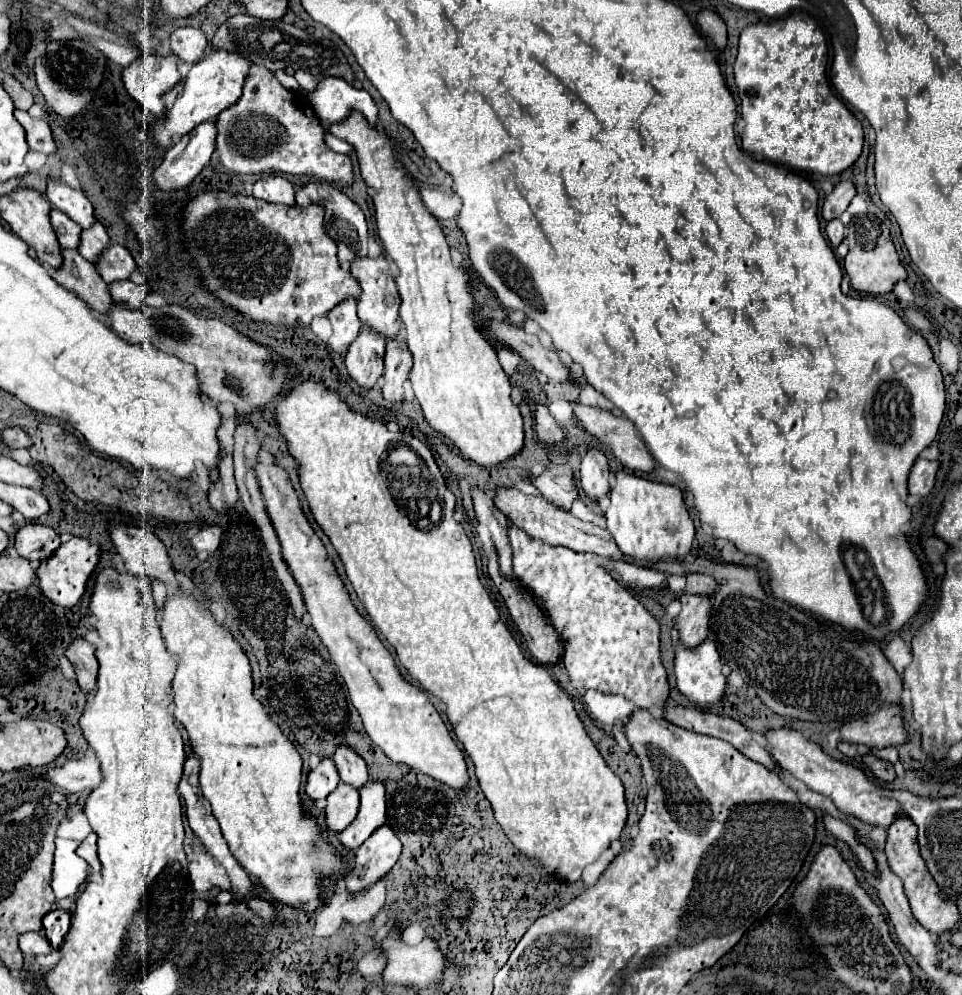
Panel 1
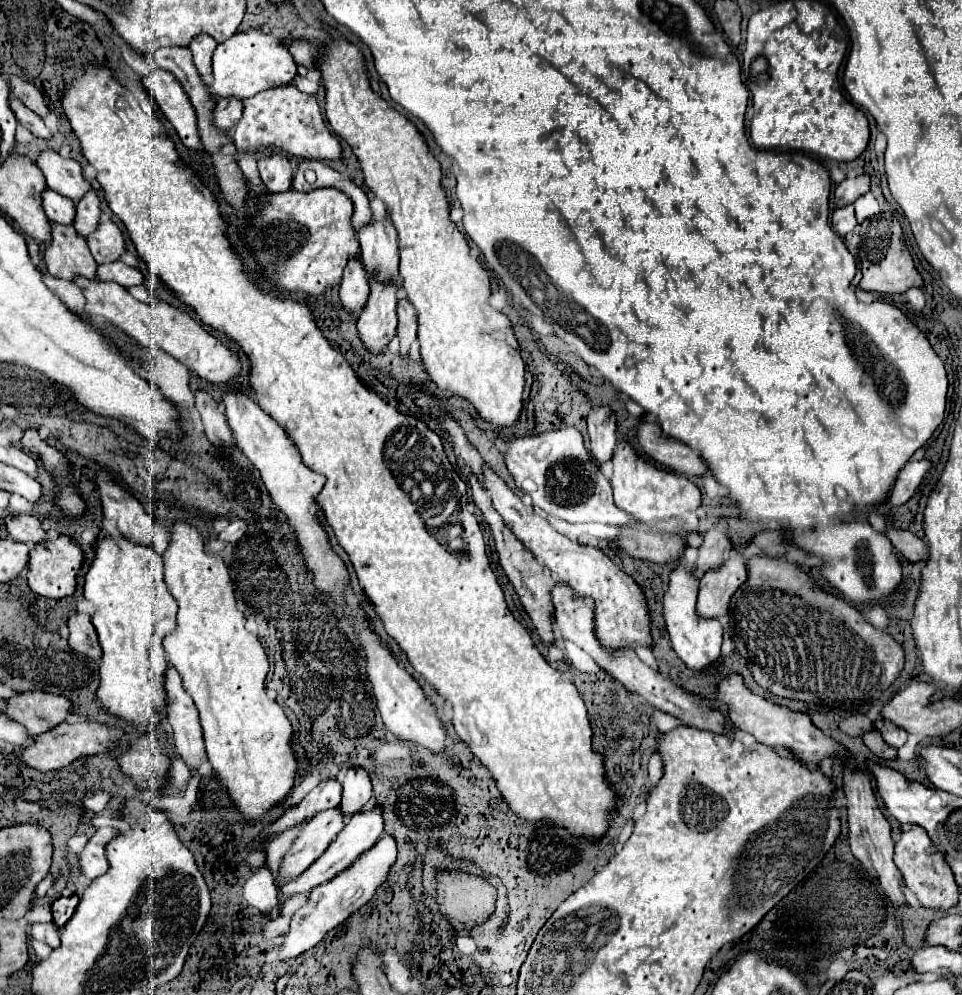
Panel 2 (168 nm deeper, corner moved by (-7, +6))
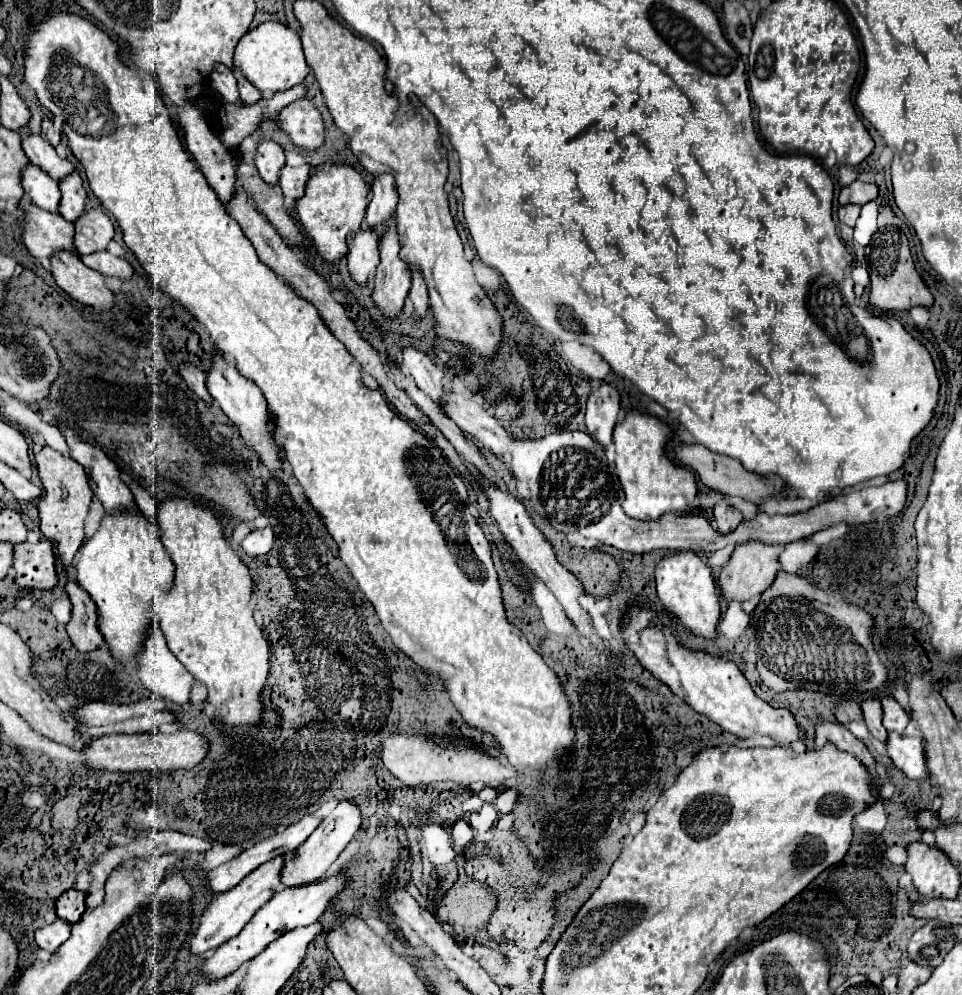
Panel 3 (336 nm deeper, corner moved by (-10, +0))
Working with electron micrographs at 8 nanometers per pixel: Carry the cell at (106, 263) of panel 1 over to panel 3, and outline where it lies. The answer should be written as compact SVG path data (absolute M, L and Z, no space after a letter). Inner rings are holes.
M86 209L74 221L74 231L74 247L80 255L106 249L106 243L114 237L114 225L100 209Z

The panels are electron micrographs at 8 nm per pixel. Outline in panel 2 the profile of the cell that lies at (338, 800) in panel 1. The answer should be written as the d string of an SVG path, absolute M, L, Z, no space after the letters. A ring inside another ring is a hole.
M341 805L317 813L305 825L299 837L293 841L291 849L283 855L281 865L279 865L277 885L283 881L283 877L299 875L309 865L313 865L323 855L323 851L331 845L331 841L339 835L343 827L345 827L345 815L341 811Z

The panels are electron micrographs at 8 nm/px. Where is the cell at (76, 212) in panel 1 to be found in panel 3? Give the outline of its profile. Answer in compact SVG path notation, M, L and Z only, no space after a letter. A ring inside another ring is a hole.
M26 135L22 139L22 149L32 163L48 171L48 175L52 175L56 181L68 175L68 171L74 171L74 165L68 159L60 159L54 147L40 135Z

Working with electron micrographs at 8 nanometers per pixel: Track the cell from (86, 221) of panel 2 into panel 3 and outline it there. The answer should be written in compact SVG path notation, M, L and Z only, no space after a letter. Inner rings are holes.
M72 171L70 175L66 175L64 179L58 181L62 199L58 205L58 213L66 219L66 221L74 221L82 215L84 205L86 205L86 191L82 187L82 179L76 171Z

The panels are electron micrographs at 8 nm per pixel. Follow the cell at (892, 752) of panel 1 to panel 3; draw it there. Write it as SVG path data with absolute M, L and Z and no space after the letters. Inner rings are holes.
M884 695L882 697L882 709L884 709L884 727L886 727L886 731L904 733L906 725L910 723L910 715L904 711L904 707L892 695Z

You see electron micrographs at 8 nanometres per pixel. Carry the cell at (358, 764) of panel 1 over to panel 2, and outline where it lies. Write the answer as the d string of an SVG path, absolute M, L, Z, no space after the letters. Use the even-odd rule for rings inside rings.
M349 767L343 779L343 801L341 809L345 809L345 817L351 817L357 813L373 795L371 779L365 769Z

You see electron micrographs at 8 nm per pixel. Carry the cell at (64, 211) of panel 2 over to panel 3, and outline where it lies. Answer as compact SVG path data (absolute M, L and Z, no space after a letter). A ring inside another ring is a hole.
M28 163L22 169L22 189L24 193L38 205L44 207L46 211L56 211L56 205L60 203L60 189L56 187L56 181L42 171L40 167Z

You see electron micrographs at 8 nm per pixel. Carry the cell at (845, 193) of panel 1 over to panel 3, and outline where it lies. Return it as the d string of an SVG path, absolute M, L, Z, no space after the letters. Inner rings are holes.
M854 181L848 187L840 189L840 205L848 205L848 203L856 203L856 205L864 205L868 201L874 201L878 197L878 185L874 183L862 183L862 181Z

